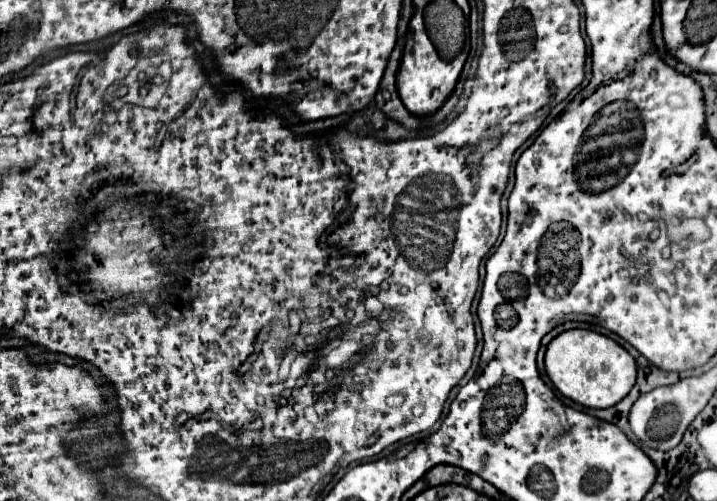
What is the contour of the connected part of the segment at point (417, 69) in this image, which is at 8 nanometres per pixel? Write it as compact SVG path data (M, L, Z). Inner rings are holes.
M416 45L416 49L412 47L410 51L404 53L402 63L400 63L400 71L396 77L396 85L398 85L398 93L406 105L406 109L412 115L424 117L424 115L432 115L436 113L444 101L454 93L462 67L464 67L466 59L454 59L454 61L442 61L438 57L438 53L434 51L422 51L420 45Z

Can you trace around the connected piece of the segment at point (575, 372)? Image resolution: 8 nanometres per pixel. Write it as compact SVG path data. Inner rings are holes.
M570 329L548 343L546 373L554 387L574 403L606 409L622 401L636 383L636 361L614 339L590 329Z

